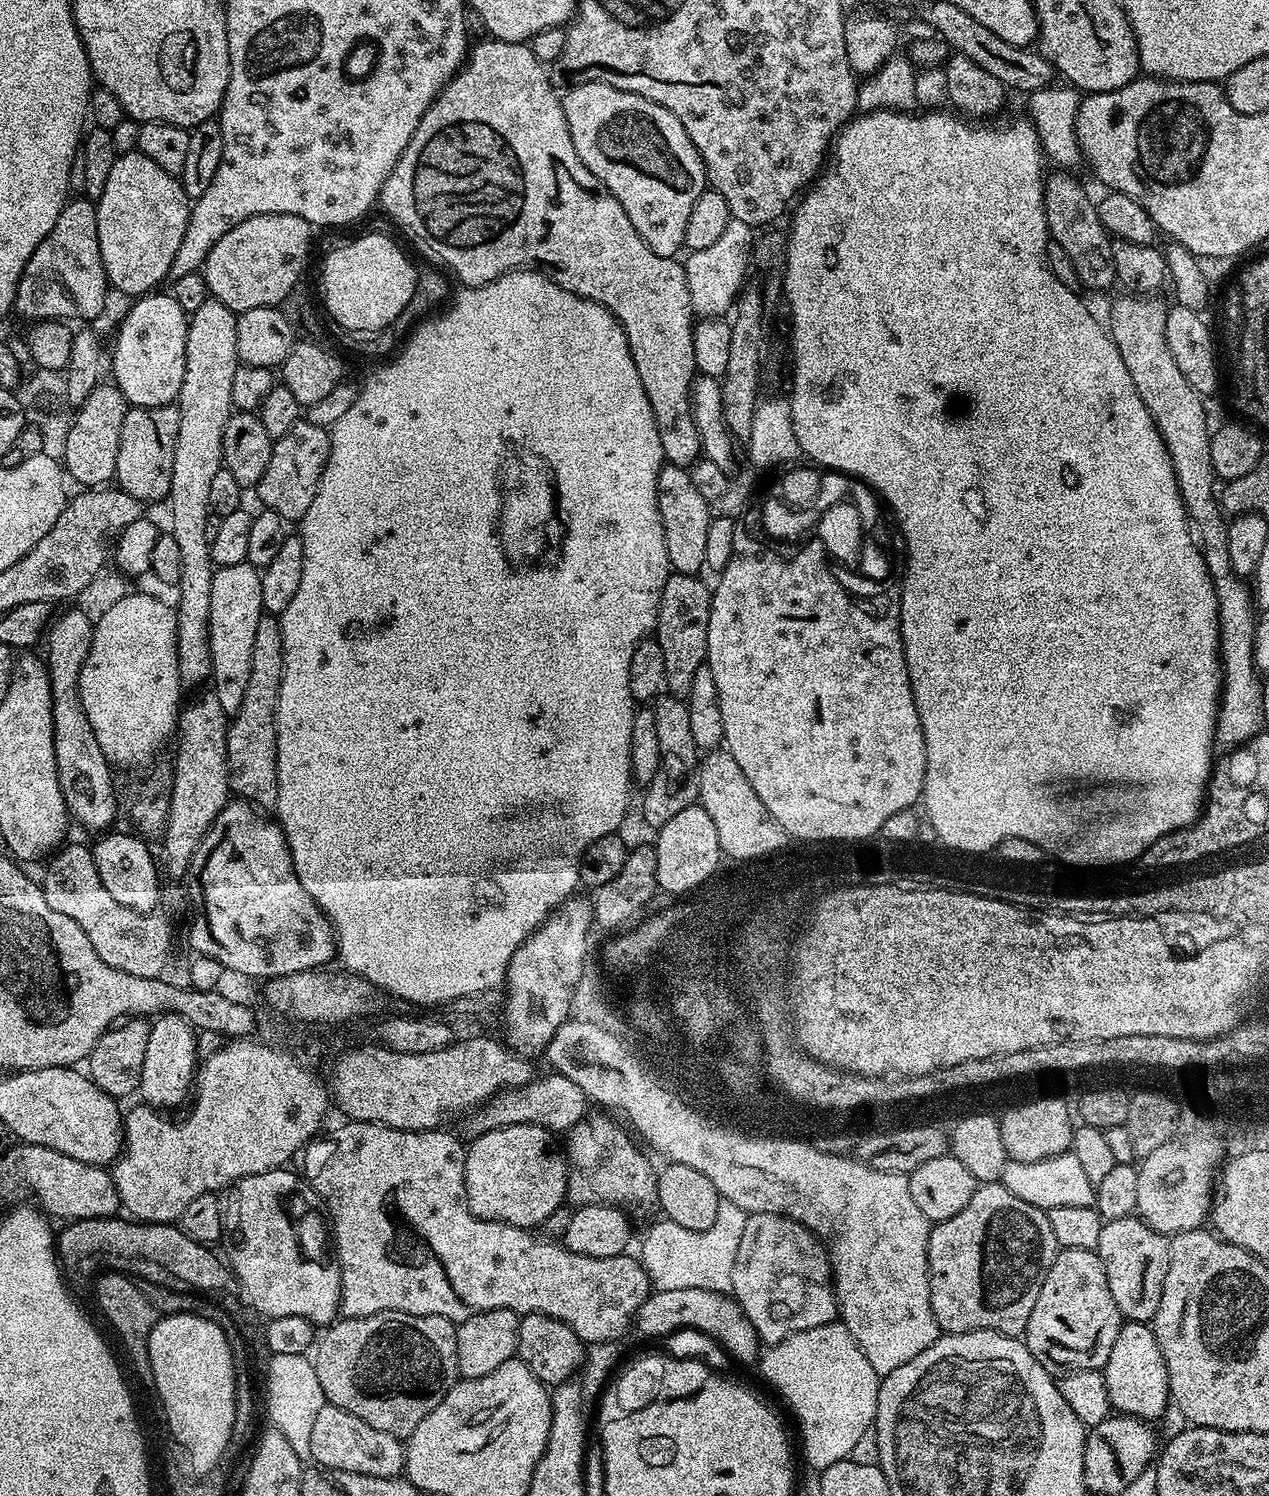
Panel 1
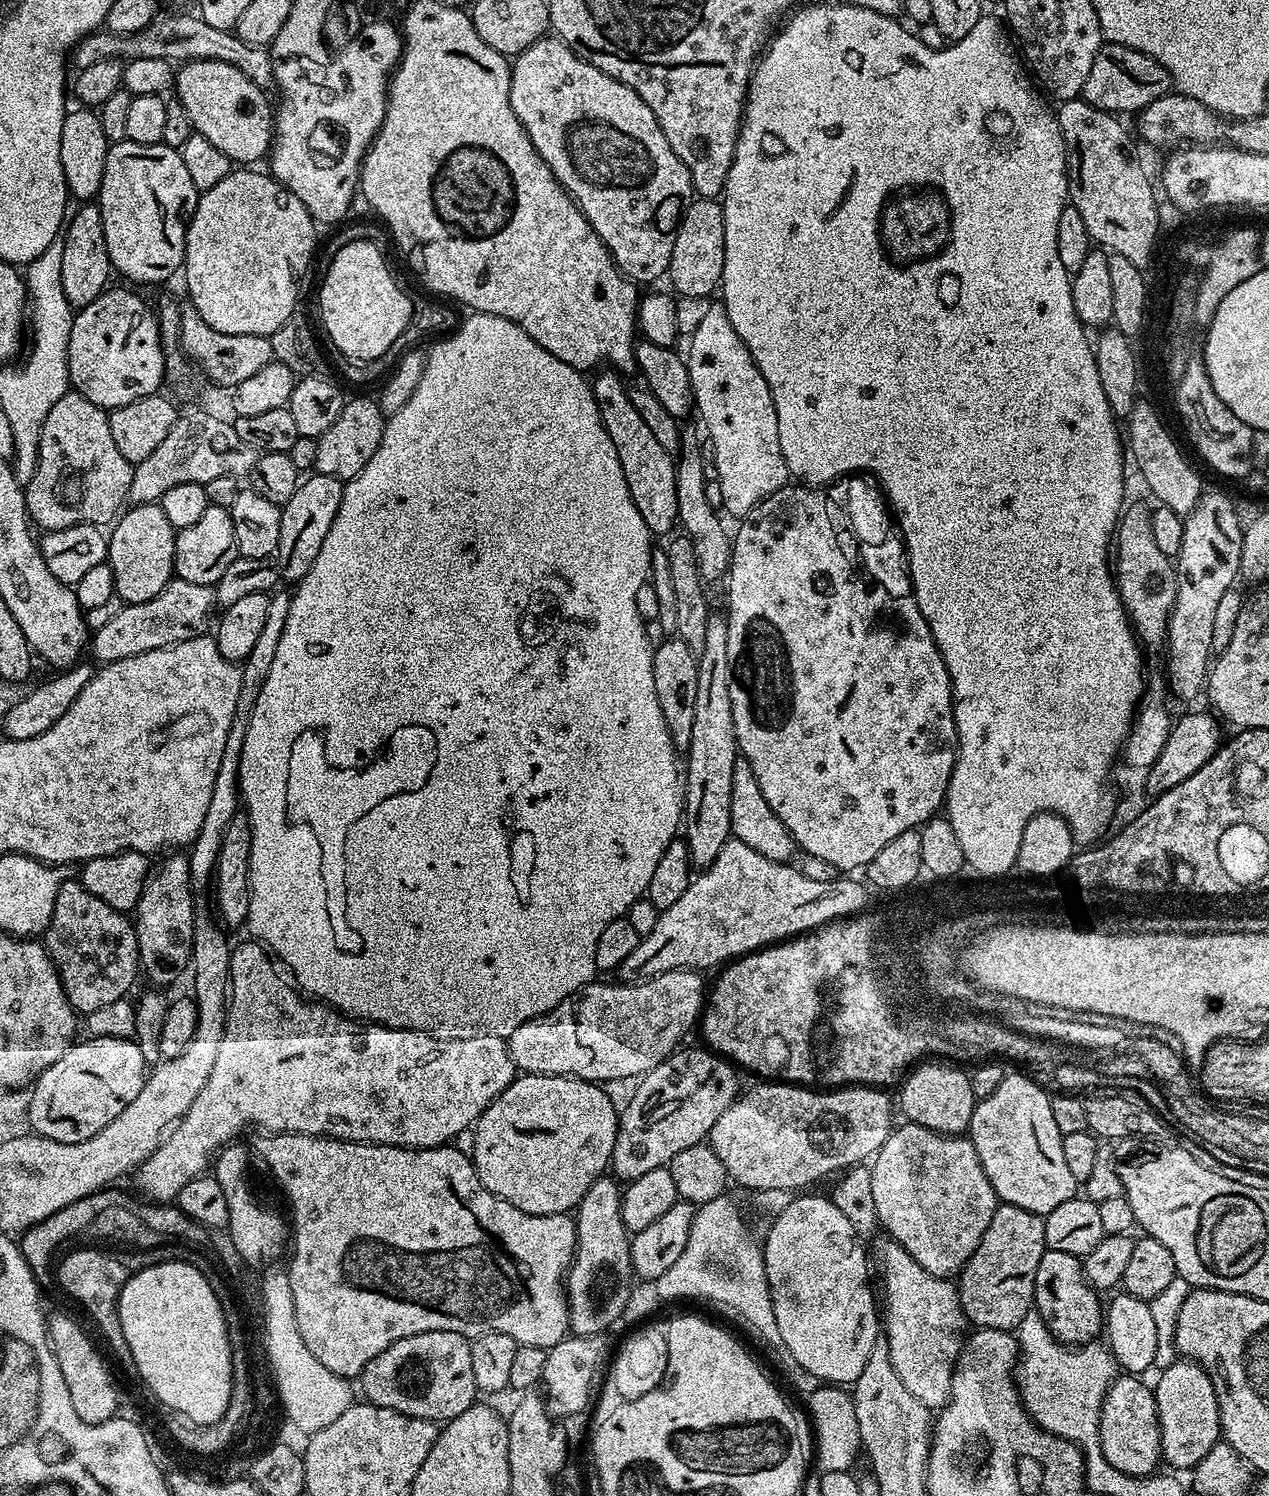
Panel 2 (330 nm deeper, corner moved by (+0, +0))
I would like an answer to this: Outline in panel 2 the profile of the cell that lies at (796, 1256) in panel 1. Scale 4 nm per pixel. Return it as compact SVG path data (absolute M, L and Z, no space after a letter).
M800 1194L789 1199L787 1206L775 1213L776 1221L769 1226L768 1237L762 1240L774 1318L782 1333L782 1342L786 1342L786 1350L794 1354L794 1362L798 1362L798 1366L814 1374L817 1381L825 1385L852 1386L865 1369L876 1340L882 1336L878 1300L872 1297L872 1284L868 1281L870 1256L864 1253L864 1244L854 1226L832 1199L827 1195L808 1195L812 1194Z

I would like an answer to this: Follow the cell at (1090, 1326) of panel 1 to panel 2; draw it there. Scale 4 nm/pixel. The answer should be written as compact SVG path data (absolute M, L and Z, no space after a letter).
M1047 1250L1042 1254L1036 1271L1034 1308L1060 1343L1069 1346L1091 1344L1101 1335L1106 1308L1096 1296L1099 1296L1097 1289L1084 1276L1081 1257Z

